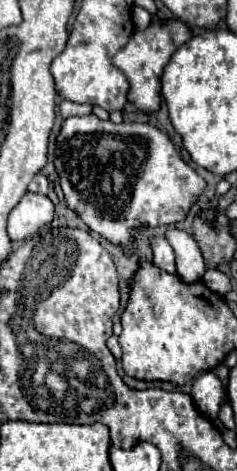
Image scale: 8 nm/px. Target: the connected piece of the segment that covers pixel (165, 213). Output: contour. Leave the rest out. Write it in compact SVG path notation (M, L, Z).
M92 114L70 116L64 120L62 130L56 138L54 164L68 208L76 210L80 218L88 224L88 228L96 234L104 236L114 244L126 246L126 252L130 252L132 228L138 228L140 224L170 226L180 222L206 186L206 182L180 158L180 152L170 142L168 134L164 134L162 130L138 122L114 124L110 120L100 120Z

